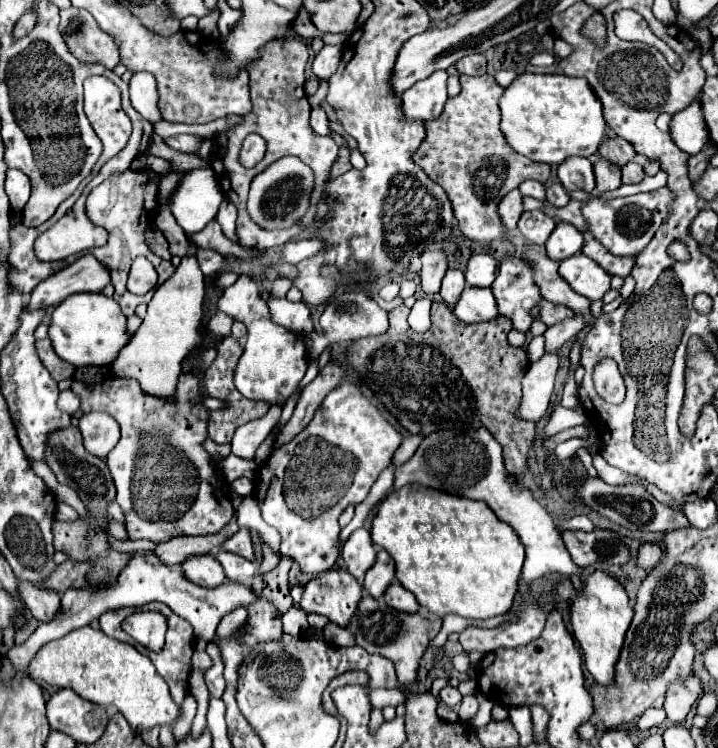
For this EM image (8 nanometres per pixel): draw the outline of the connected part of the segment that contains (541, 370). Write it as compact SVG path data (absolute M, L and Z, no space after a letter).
M545 351L539 361L529 363L529 375L523 377L523 401L519 407L519 417L539 421L547 413L557 367L559 363L555 351Z

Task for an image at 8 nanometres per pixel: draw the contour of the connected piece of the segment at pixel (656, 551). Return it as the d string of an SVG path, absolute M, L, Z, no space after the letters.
M643 543L637 551L637 567L643 571L651 571L663 557L663 551L657 543Z

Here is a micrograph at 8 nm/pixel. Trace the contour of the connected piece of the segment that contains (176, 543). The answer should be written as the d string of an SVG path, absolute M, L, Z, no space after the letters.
M233 519L227 527L223 527L223 531L219 531L215 535L209 535L209 537L177 537L177 539L171 539L163 545L159 543L153 549L153 553L165 565L179 565L183 559L187 559L191 555L205 555L207 551L219 549L237 531L239 531L239 525Z

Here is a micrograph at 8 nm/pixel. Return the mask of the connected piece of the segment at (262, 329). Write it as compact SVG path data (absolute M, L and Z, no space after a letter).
M241 275L235 285L227 287L217 301L217 309L231 315L237 321L243 321L249 329L249 339L245 341L243 355L233 373L235 387L239 393L253 401L267 401L267 403L285 403L289 395L293 395L299 387L307 371L307 357L305 357L305 343L303 335L293 333L281 325L275 325L269 317L267 303L261 301L257 285L249 275Z

